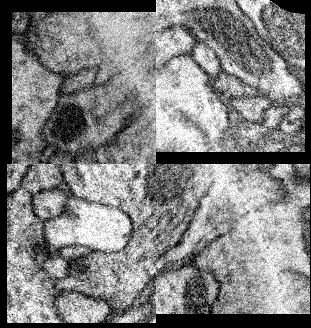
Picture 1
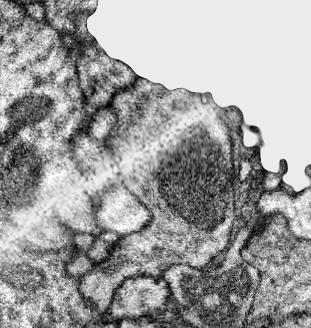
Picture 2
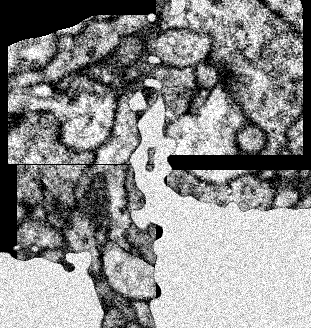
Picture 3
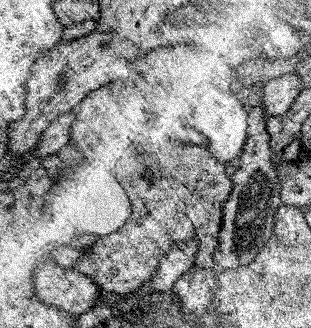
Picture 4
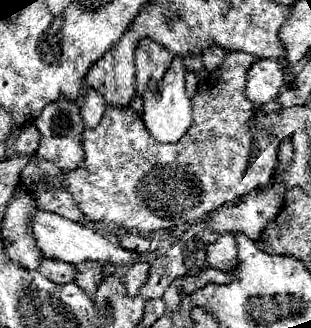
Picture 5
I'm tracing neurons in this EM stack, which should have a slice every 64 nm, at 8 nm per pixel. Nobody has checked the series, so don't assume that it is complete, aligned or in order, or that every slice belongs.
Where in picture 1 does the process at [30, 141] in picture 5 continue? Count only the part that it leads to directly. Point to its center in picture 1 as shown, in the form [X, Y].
[85, 78]

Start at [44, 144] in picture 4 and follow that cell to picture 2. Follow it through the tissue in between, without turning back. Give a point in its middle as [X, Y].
[100, 123]

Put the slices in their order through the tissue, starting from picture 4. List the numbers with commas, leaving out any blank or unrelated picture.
4, 3, 1, 5, 2

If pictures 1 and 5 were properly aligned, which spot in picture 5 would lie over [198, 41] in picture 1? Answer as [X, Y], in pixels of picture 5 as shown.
[41, 265]

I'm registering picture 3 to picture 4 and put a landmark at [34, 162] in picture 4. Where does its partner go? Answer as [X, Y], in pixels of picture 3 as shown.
[282, 142]

